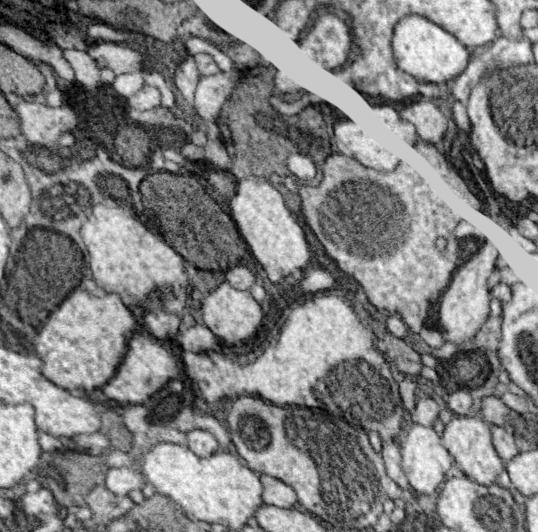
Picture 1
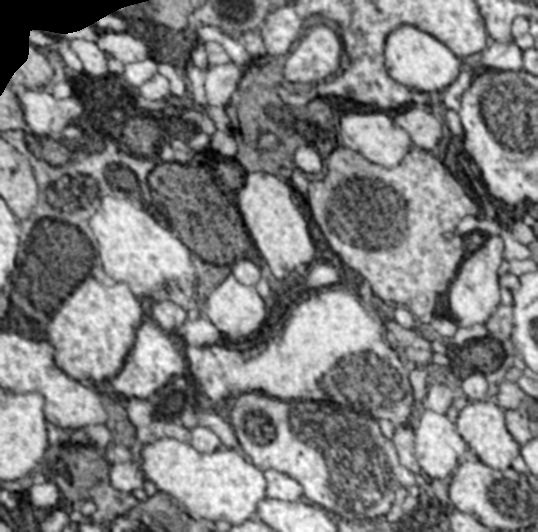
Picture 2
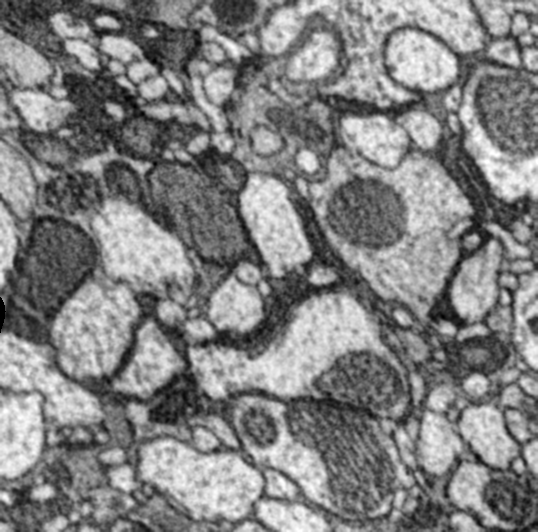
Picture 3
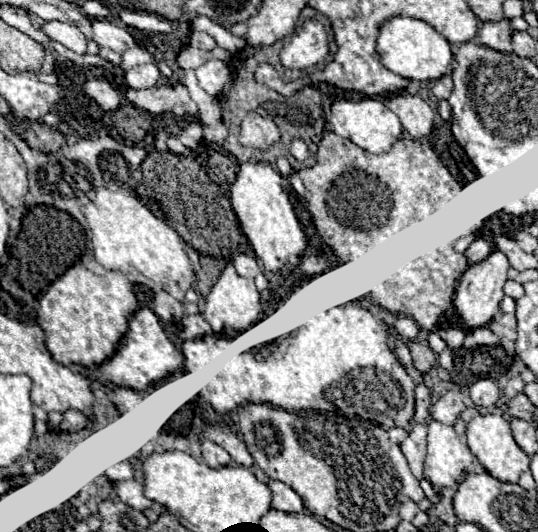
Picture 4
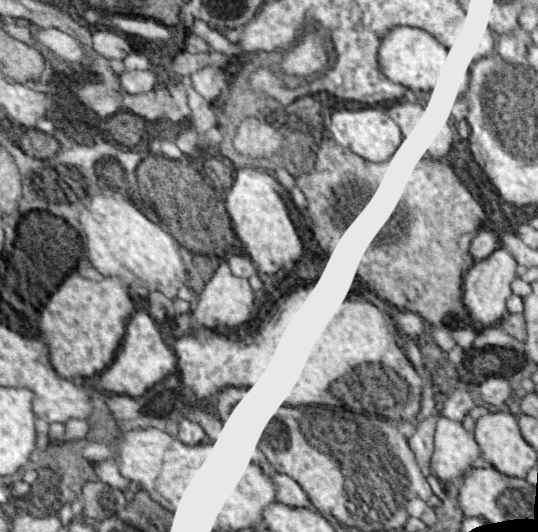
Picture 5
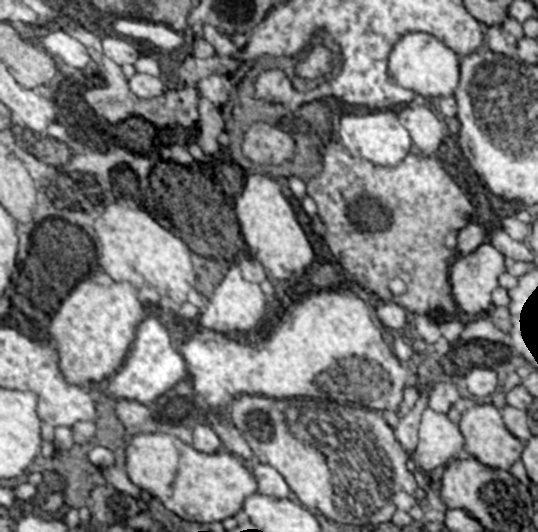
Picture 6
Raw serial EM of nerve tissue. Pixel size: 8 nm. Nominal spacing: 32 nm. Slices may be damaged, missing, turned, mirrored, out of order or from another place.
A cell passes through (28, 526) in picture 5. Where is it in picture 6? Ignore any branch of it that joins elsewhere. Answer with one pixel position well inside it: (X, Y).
(31, 531)

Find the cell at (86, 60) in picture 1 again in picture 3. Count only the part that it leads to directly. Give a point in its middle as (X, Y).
(89, 56)

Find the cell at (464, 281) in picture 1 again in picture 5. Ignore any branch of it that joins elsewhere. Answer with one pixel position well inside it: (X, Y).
(488, 284)

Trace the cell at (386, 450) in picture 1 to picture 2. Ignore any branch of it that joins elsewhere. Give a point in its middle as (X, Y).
(404, 439)

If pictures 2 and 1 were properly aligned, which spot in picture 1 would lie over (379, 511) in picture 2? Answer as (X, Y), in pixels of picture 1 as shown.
(368, 523)

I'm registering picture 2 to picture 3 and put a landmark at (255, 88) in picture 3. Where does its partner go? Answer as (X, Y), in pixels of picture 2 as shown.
(255, 88)

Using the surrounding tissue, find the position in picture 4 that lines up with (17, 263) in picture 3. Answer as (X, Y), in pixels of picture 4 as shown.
(7, 247)

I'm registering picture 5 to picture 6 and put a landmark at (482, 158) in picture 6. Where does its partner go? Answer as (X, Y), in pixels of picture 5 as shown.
(492, 163)

